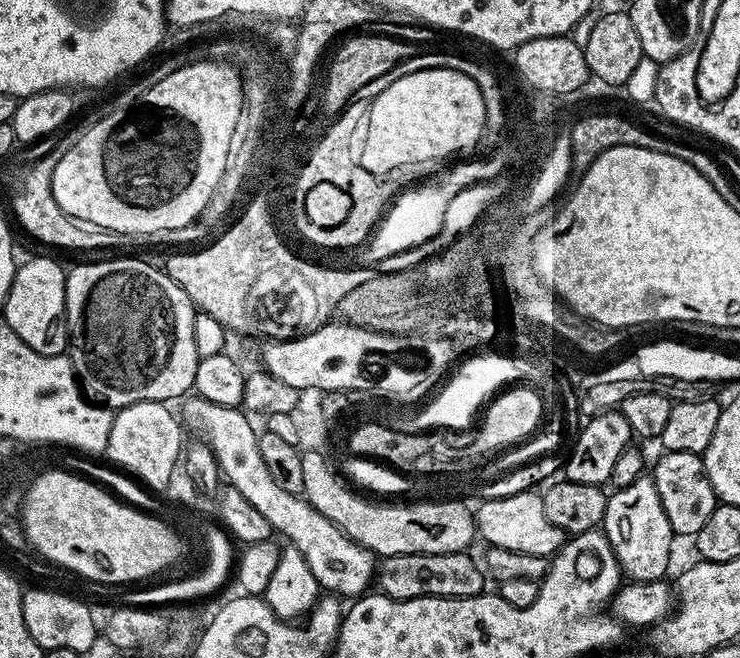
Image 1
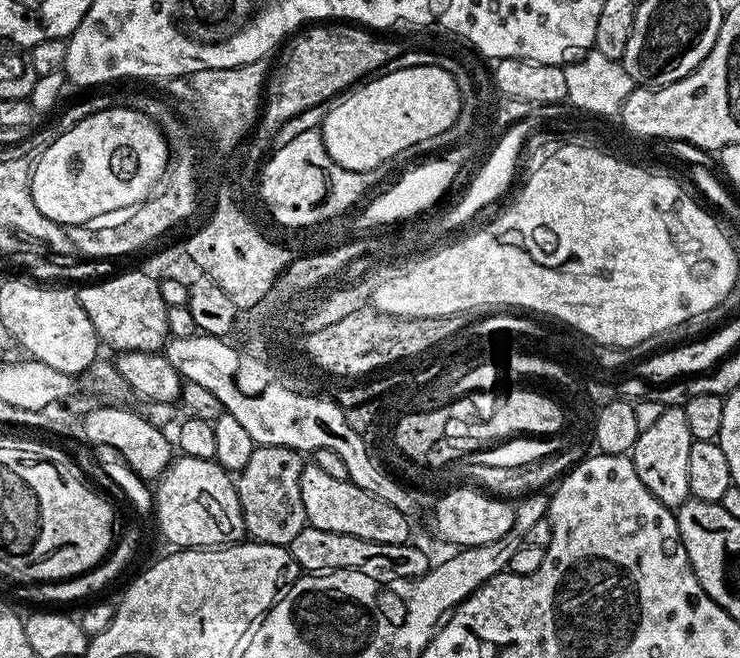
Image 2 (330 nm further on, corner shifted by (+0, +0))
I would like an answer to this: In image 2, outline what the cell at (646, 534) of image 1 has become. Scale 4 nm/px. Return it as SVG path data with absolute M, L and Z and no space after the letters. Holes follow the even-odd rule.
M668 406L648 429L640 432L630 453L634 470L638 470L638 478L642 478L642 486L646 486L646 490L650 490L650 494L654 494L658 502L673 510L681 508L690 498L687 469L692 442L690 426L686 426L683 407Z

